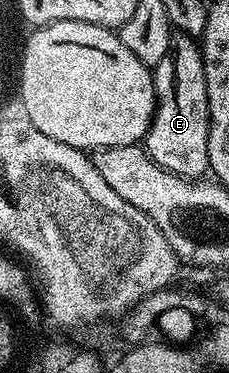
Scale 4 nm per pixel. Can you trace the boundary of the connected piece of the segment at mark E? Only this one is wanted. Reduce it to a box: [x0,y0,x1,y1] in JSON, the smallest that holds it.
[143,32,210,178]

